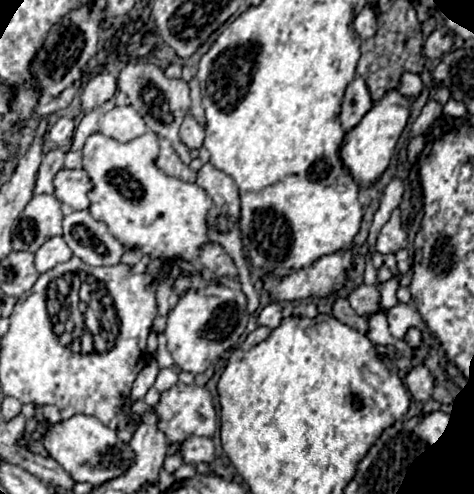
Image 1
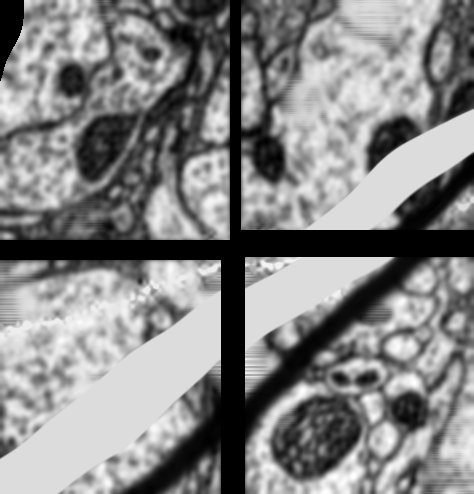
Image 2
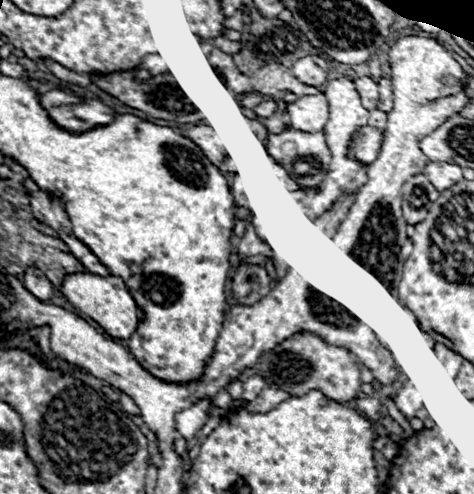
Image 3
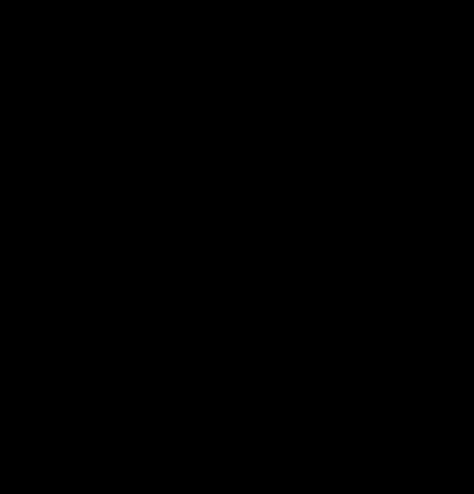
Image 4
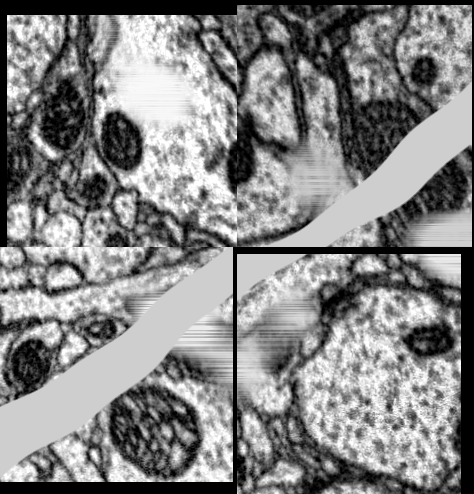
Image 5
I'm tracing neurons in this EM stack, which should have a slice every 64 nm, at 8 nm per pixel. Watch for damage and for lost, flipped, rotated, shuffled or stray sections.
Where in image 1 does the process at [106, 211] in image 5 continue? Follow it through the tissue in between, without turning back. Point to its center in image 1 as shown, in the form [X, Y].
[168, 162]

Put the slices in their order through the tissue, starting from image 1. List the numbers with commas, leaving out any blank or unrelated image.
1, 2, 5, 3

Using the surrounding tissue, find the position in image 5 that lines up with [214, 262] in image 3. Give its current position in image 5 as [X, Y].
[198, 213]

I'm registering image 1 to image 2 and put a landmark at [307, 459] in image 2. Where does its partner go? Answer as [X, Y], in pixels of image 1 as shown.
[72, 337]

